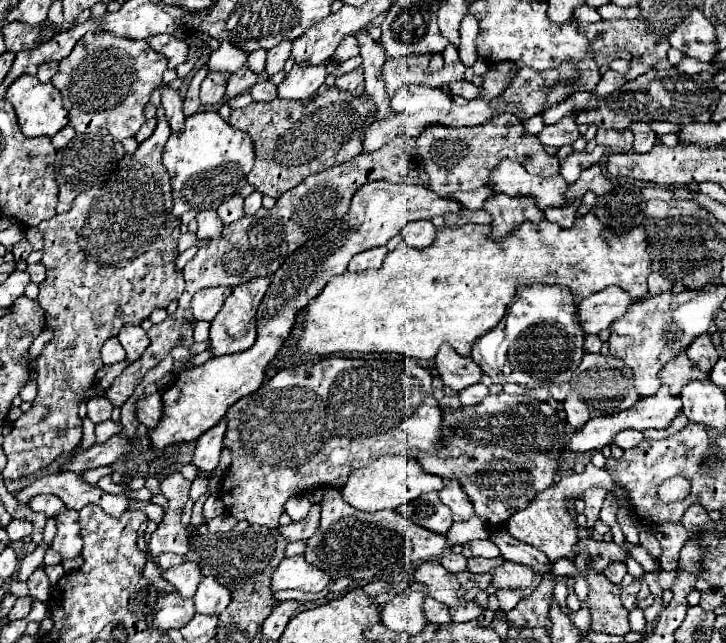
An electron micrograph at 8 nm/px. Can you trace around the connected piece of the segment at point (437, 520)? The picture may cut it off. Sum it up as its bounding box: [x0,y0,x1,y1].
[397,493,453,533]

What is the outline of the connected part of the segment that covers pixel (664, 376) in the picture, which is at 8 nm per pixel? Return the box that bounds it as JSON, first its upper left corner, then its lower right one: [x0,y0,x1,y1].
[661,353,709,395]

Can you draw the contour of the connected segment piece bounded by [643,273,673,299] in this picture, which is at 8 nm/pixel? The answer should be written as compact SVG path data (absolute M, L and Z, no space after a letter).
M651 273L651 275L649 275L649 291L647 291L647 295L645 295L643 299L661 295L661 293L665 293L665 291L671 291L671 287L673 287L673 285L671 285L665 277L661 277L659 273Z

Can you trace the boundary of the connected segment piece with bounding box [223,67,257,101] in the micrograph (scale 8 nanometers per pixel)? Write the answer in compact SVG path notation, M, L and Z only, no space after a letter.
M241 67L237 73L233 73L227 81L227 89L225 89L225 101L243 95L247 89L251 89L257 83L257 75L251 73L247 67Z

